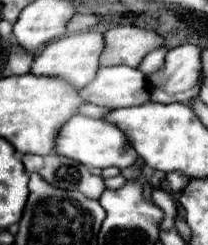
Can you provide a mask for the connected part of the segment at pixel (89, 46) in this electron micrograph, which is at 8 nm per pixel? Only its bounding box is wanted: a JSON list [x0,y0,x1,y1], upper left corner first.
[31,31,103,89]

